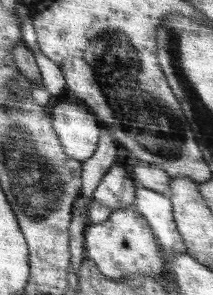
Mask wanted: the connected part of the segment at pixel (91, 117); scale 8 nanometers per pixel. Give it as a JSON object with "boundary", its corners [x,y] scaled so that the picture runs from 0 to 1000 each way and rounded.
{"boundary":[[[282,342],[235,383],[239,420],[310,525],[404,546],[455,502],[479,420],[413,366]]]}

